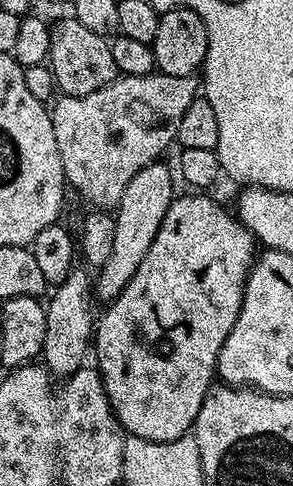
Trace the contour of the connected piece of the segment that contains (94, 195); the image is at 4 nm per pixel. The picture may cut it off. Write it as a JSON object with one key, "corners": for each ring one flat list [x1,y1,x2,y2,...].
{"corners":[[152,71,147,76,118,75,107,86,86,96,58,95,51,104,55,146,59,146,59,158,63,162,65,182,70,189,75,188,93,206,109,210,123,198,127,182,143,170,143,166,154,163,177,138,179,118,183,118,187,108,199,96,199,80,196,75,168,76]]}

